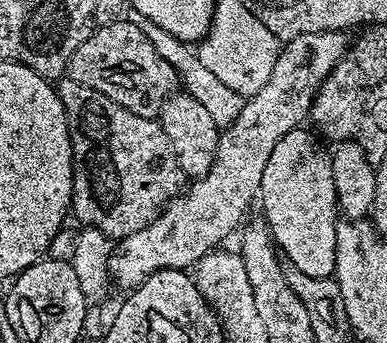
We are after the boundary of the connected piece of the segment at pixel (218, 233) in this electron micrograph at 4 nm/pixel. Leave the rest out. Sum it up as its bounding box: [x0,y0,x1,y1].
[110,30,349,292]

